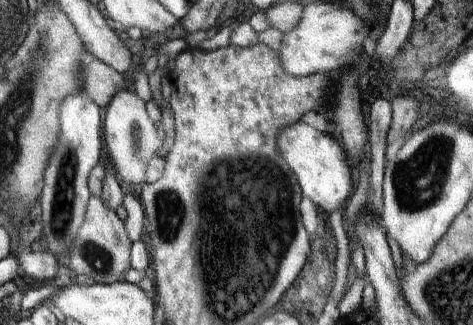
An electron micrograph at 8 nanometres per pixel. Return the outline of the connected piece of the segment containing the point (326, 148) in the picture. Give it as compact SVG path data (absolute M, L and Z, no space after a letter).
M303 121L282 128L276 136L277 146L281 156L295 172L295 176L302 188L303 196L309 198L321 212L342 211L342 203L348 202L352 196L351 168L348 154L343 146L329 134L311 127Z

